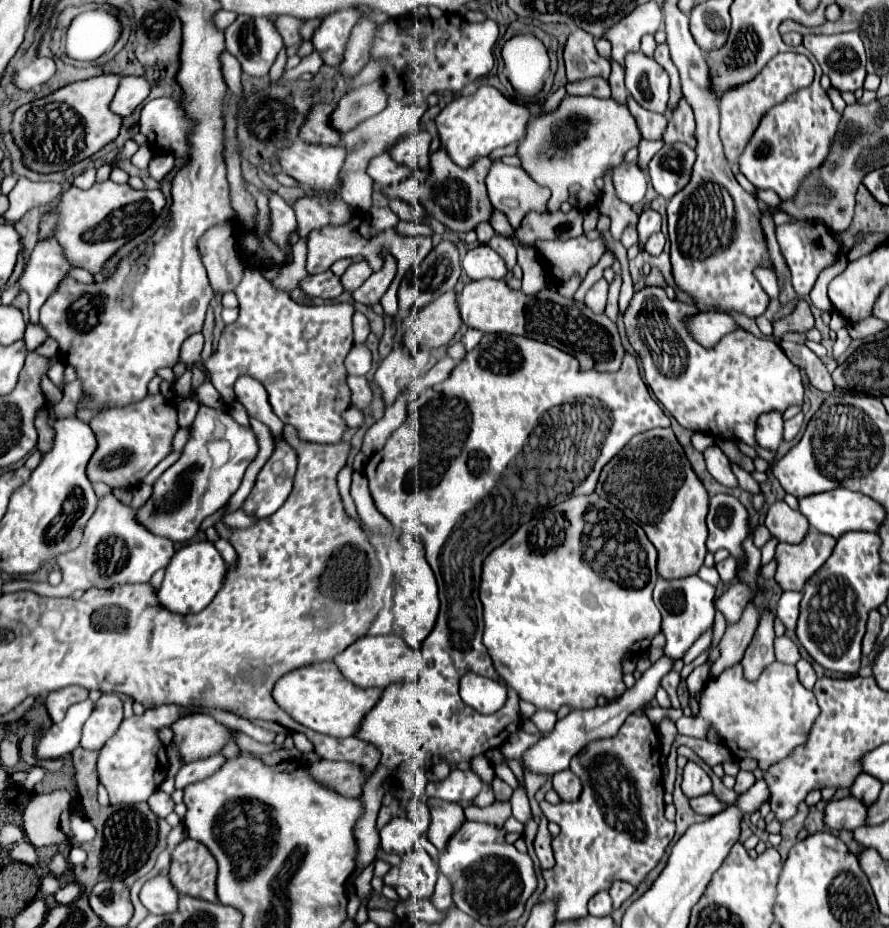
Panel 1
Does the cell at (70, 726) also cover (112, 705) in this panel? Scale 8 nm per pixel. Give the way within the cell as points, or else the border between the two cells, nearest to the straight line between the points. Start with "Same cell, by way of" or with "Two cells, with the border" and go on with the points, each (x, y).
Two cells, with the border (79, 747), (81, 729), (84, 727), (85, 721), (90, 717), (90, 714), (92, 714), (95, 704), (94, 698)

